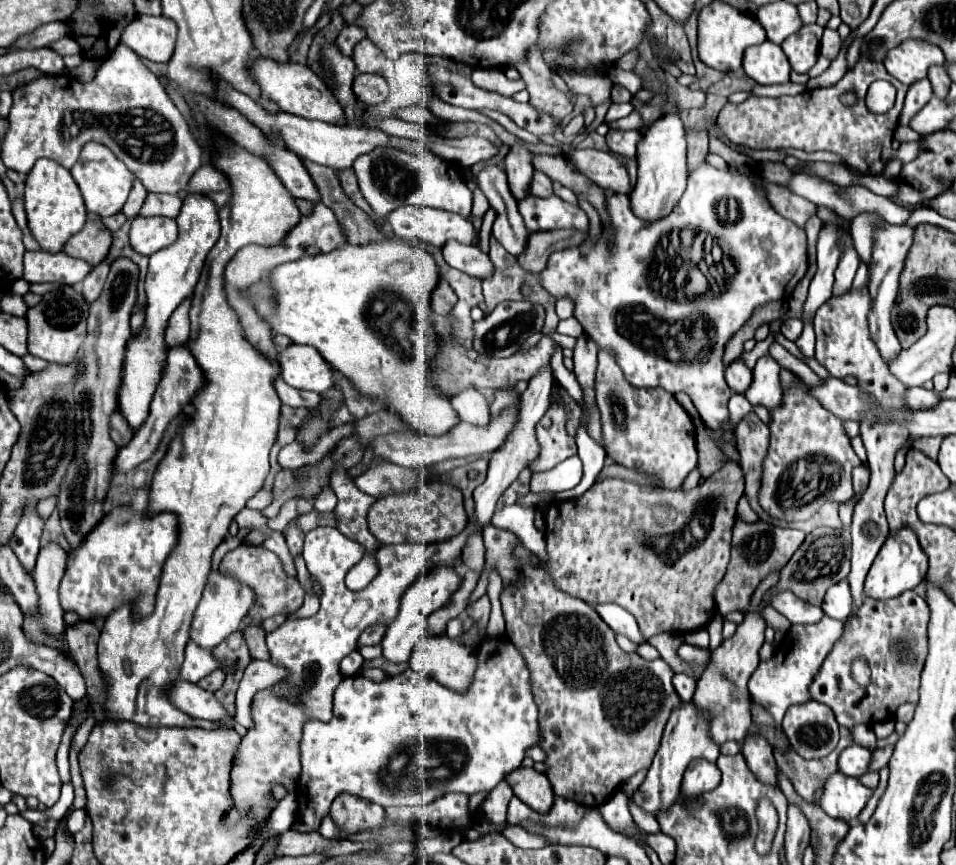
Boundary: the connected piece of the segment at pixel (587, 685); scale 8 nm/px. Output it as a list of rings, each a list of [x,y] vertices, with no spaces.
[[[523,543],[515,547],[513,555],[523,563],[523,569],[515,585],[503,587],[501,605],[507,621],[507,635],[515,641],[515,647],[523,653],[531,669],[533,695],[541,715],[539,747],[547,755],[545,775],[557,797],[577,801],[585,807],[599,807],[625,779],[639,769],[649,769],[671,711],[683,703],[671,683],[675,673],[661,659],[645,661],[637,653],[621,651],[615,643],[613,631],[597,611],[585,601],[557,589],[553,577],[549,577],[543,565],[533,561],[533,553]]]

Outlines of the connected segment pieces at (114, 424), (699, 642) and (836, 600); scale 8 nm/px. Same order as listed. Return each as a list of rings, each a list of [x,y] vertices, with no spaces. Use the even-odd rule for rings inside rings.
[[[119,411],[111,417],[111,439],[117,443],[117,447],[123,447],[131,441],[133,433],[131,427],[127,427],[127,423],[123,421],[123,417],[119,417]]]
[[[701,627],[701,629],[695,629],[693,633],[687,633],[685,635],[685,641],[689,645],[697,645],[701,649],[707,649],[709,647],[709,633],[707,633],[705,627]]]
[[[843,579],[843,581],[835,583],[833,587],[829,587],[821,609],[827,617],[839,619],[839,621],[845,621],[851,615],[853,597],[851,597],[851,587],[847,585],[847,579]]]

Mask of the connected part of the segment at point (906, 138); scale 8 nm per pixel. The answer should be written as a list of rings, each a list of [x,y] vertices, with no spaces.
[[[897,127],[895,131],[895,139],[899,139],[901,143],[917,141],[921,138],[917,131],[913,131],[911,127]]]

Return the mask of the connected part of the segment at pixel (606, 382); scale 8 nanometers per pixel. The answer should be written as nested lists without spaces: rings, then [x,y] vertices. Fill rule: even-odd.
[[[599,351],[595,375],[595,405],[601,415],[607,457],[659,477],[661,487],[681,487],[687,473],[697,465],[695,425],[689,413],[665,389],[635,389],[627,385],[613,355]]]

